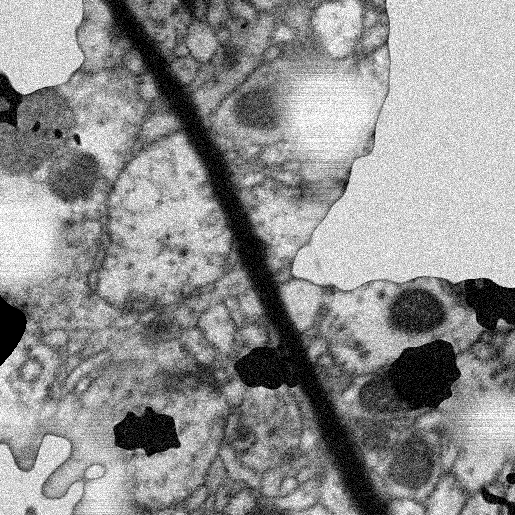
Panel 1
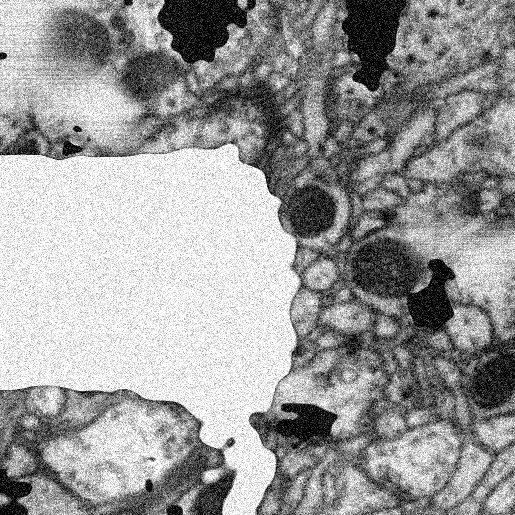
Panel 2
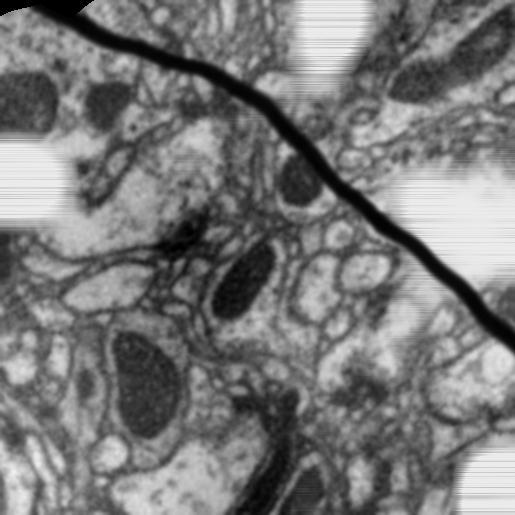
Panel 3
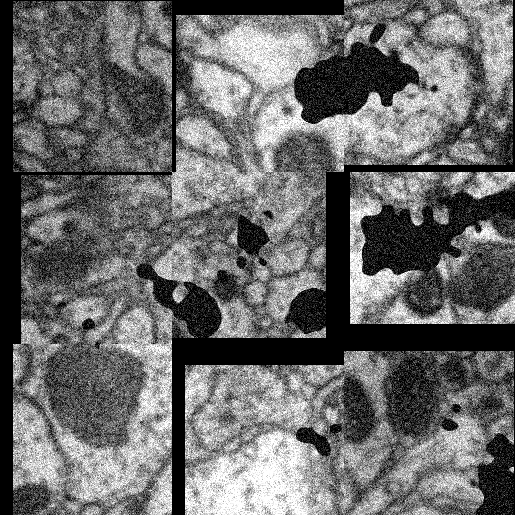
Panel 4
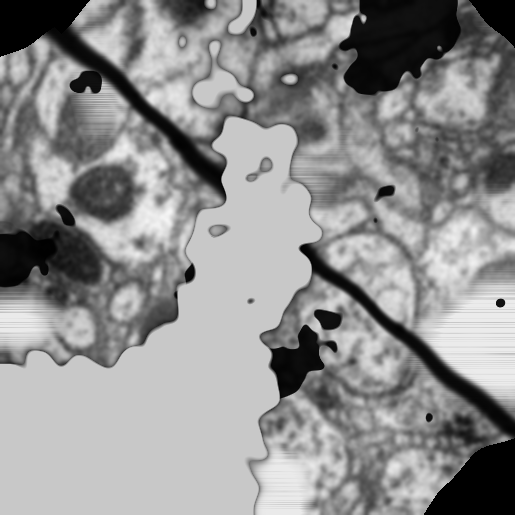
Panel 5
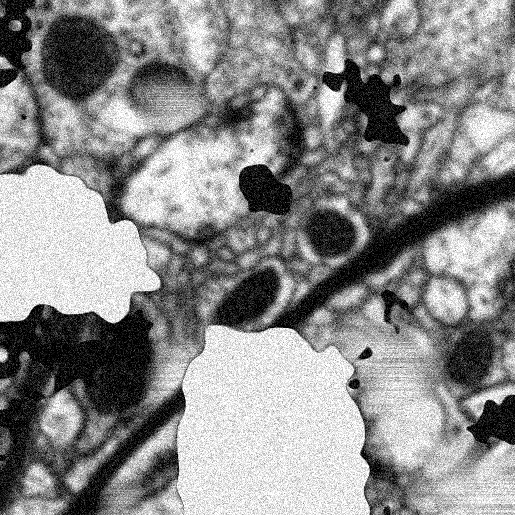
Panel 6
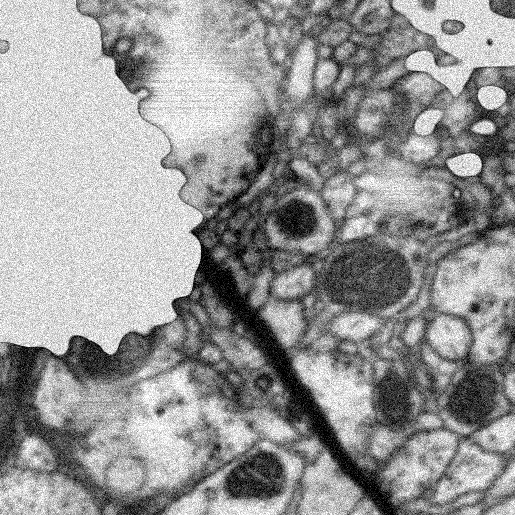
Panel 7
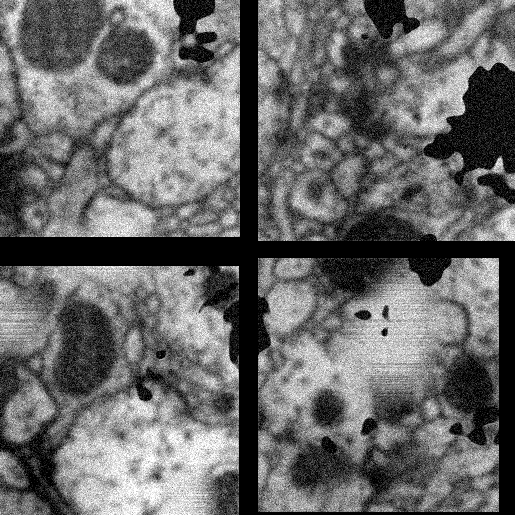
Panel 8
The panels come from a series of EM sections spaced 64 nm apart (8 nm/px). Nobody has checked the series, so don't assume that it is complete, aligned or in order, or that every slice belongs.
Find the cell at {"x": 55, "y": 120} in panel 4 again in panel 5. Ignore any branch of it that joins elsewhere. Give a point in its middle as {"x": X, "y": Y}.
{"x": 391, "y": 103}

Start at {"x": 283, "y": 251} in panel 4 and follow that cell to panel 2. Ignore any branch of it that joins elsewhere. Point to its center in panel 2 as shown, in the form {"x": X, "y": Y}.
{"x": 322, "y": 275}

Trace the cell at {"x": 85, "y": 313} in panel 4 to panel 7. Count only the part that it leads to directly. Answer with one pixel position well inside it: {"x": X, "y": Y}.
{"x": 349, "y": 326}

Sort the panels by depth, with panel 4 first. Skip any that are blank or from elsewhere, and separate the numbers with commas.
4, 5, 1, 8, 7, 6, 2, 3

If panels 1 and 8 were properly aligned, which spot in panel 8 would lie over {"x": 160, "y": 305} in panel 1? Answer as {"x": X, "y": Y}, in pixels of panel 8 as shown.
{"x": 289, "y": 104}

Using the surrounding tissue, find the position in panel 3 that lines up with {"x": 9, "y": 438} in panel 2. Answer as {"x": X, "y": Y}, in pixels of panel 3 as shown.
{"x": 90, "y": 506}

